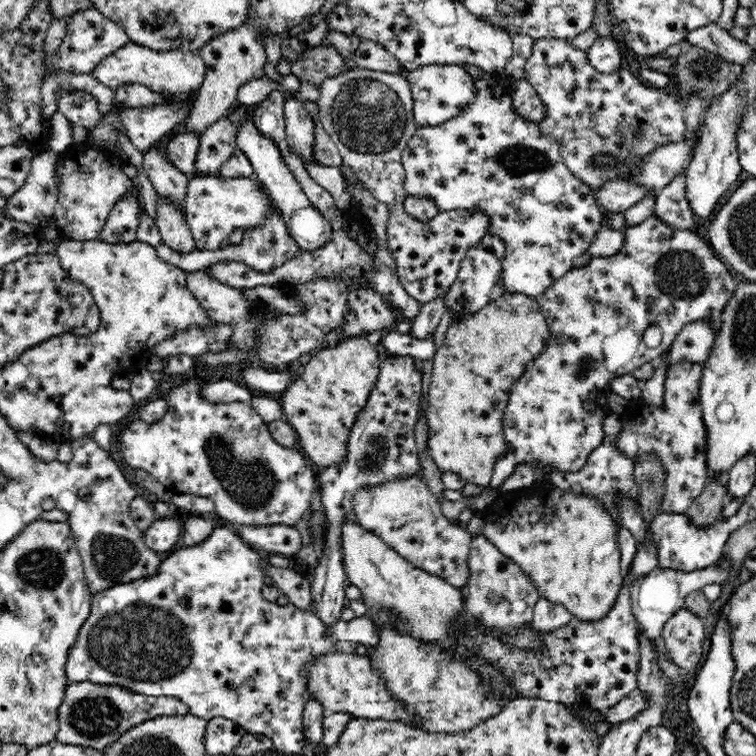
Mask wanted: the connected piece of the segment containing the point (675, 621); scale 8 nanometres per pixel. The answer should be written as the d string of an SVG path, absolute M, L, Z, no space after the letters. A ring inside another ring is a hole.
M686 606L666 620L660 638L668 650L668 658L674 660L680 670L684 668L688 672L694 672L694 668L698 668L702 662L704 640L710 636L708 624L704 622L704 618L698 618Z

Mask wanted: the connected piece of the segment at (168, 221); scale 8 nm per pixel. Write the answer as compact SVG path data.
M160 198L160 202L162 206L158 206L158 220L156 220L156 226L160 228L160 242L170 246L178 254L198 250L192 228L182 216L180 206L176 206L166 198Z

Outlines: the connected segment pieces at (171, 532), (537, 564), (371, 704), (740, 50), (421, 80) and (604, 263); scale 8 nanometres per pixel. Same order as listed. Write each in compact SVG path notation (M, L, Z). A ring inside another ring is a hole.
M156 518L152 526L144 532L144 544L150 550L160 552L162 556L170 554L176 546L176 542L182 536L182 522L178 518Z
M540 482L530 488L514 492L498 492L498 498L480 512L484 520L482 538L490 540L504 556L514 560L532 578L536 590L542 598L566 606L574 618L584 622L602 620L616 604L618 592L624 584L620 548L618 548L618 528L610 512L598 498L588 494L566 492L552 482Z
M334 648L326 654L320 654L318 662L314 662L314 670L310 670L310 682L306 682L308 700L314 698L322 704L324 716L332 716L336 712L346 712L352 718L368 718L368 720L390 720L414 724L414 718L408 714L402 702L396 702L394 696L386 690L386 684L378 672L370 664L368 656L342 654Z
M710 24L700 30L694 30L686 36L686 40L690 44L698 46L700 50L714 54L714 56L722 58L724 62L730 62L736 66L744 66L754 56L754 50L750 48L748 42L732 38L728 34L728 30L720 28L718 24Z
M428 64L416 70L406 70L406 68L398 68L398 76L406 80L406 84L412 90L412 98L414 98L414 120L418 124L418 128L424 126L438 126L444 124L456 116L460 116L468 104L474 100L476 96L476 86L472 76L466 72L466 68L456 66L456 64Z
M648 218L644 222L640 222L638 226L632 226L632 228L624 228L624 234L626 234L626 244L624 248L614 254L614 256L608 256L608 258L592 258L592 262L584 268L572 268L566 276L562 276L560 280L554 282L554 286L550 286L544 294L540 294L536 300L540 304L540 310L548 322L548 328L550 328L550 340L546 344L546 350L542 354L538 354L536 360L532 360L528 366L526 366L526 372L514 382L514 390L510 392L510 398L508 398L508 406L506 406L506 414L502 414L502 420L504 420L504 436L506 436L506 444L508 444L508 454L504 454L498 464L494 466L494 476L490 480L490 486L500 490L502 482L506 480L506 476L510 474L516 474L516 470L520 466L530 466L530 468L542 468L542 470L562 470L566 474L570 472L580 472L586 462L590 460L590 454L594 454L594 450L602 444L602 438L606 438L606 426L602 424L604 416L608 416L612 412L610 408L610 402L608 402L608 396L612 394L610 390L610 380L612 378L618 378L622 374L632 374L634 370L638 370L640 366L644 366L646 362L658 362L660 356L674 344L674 340L678 338L680 330L690 324L690 322L698 322L698 320L710 320L714 332L718 334L720 332L720 318L722 318L722 310L724 306L730 302L730 298L734 296L734 292L738 290L736 282L734 282L734 276L730 272L730 268L716 256L714 248L710 246L710 242L706 238L700 238L694 230L676 230L676 228L670 228L666 222L662 222L660 218ZM652 326L658 326L658 330L662 332L662 344L658 348L648 348L644 344L644 332Z

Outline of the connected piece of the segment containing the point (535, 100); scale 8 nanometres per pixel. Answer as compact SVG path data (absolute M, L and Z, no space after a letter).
M524 78L524 80L518 80L510 86L512 90L512 104L514 104L514 110L524 118L524 120L530 120L530 122L540 122L542 116L544 116L544 104L540 100L540 96L536 94L536 90L532 88L532 84Z

